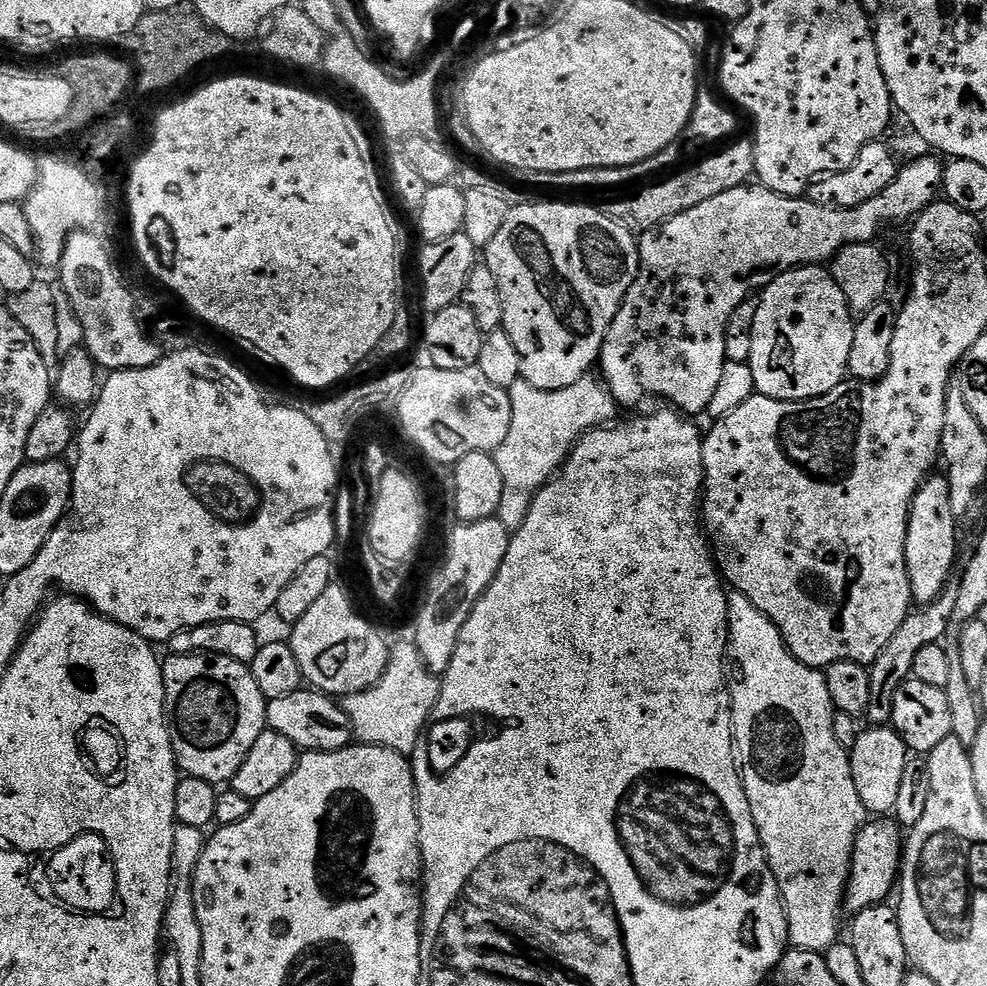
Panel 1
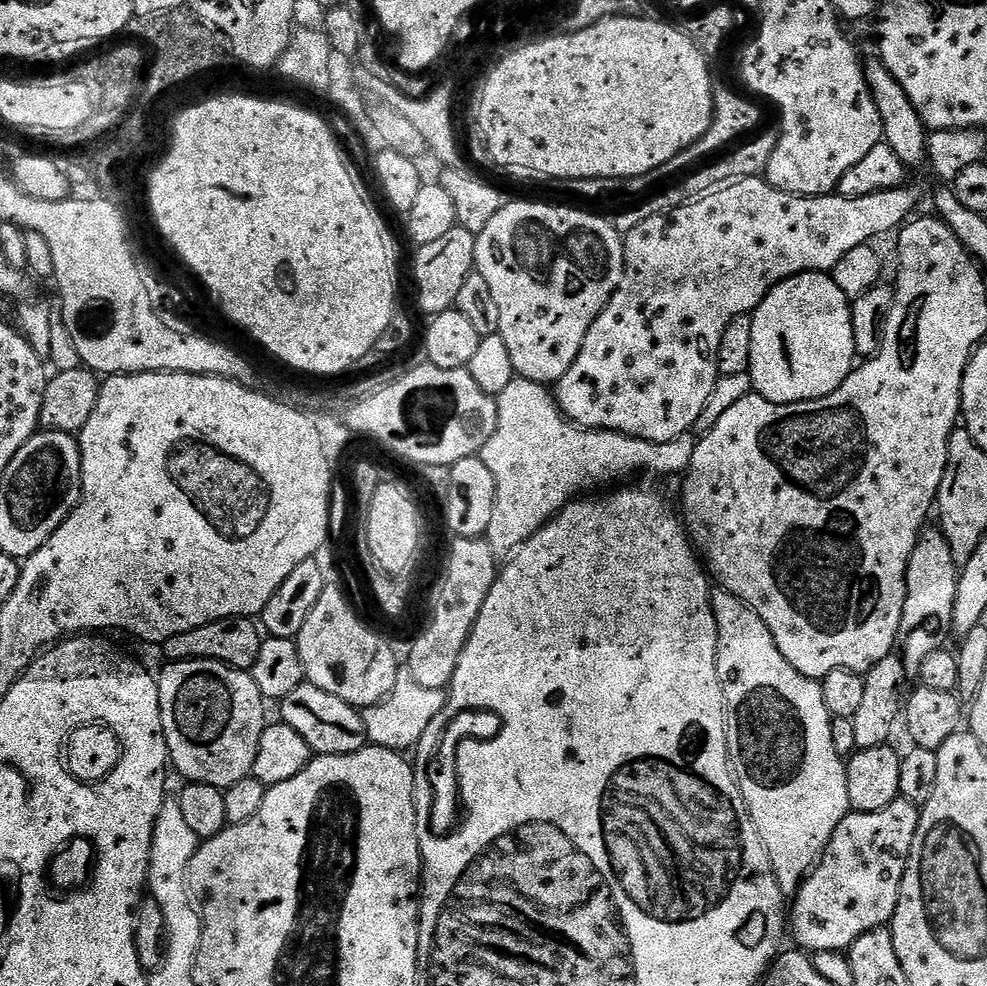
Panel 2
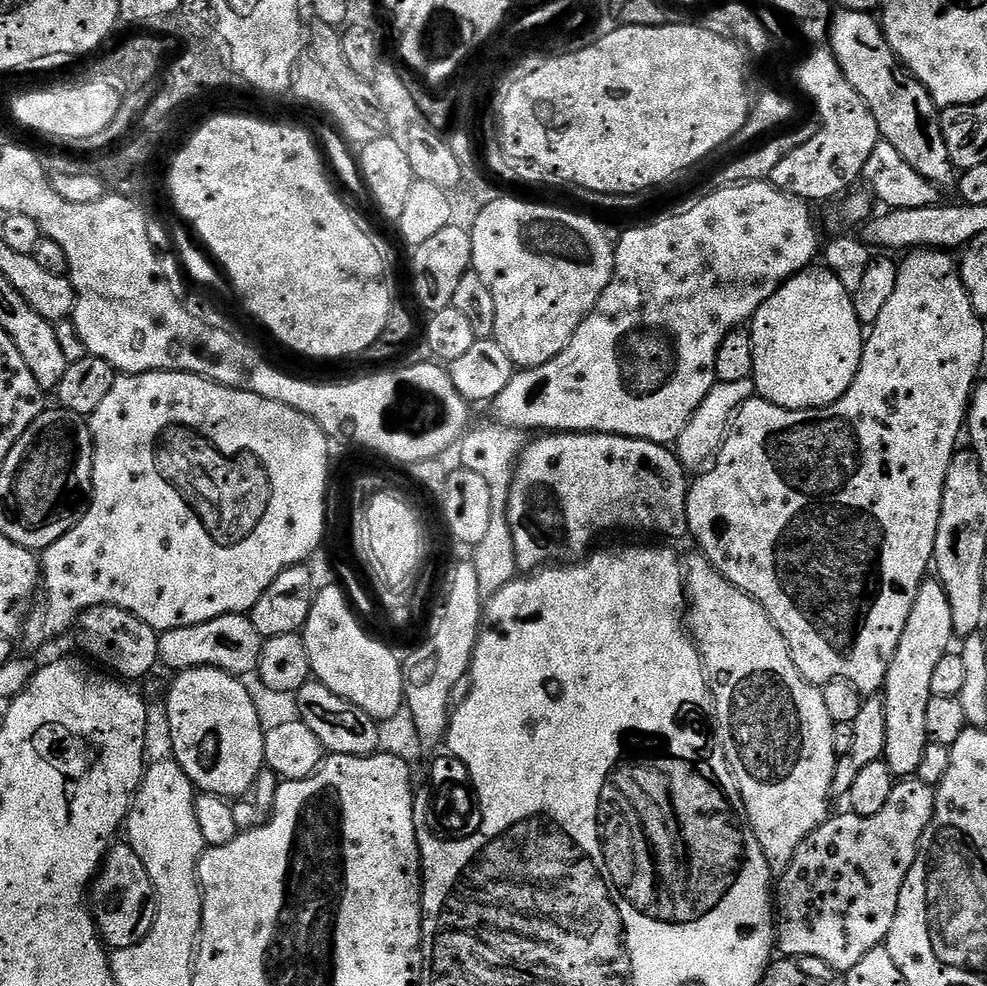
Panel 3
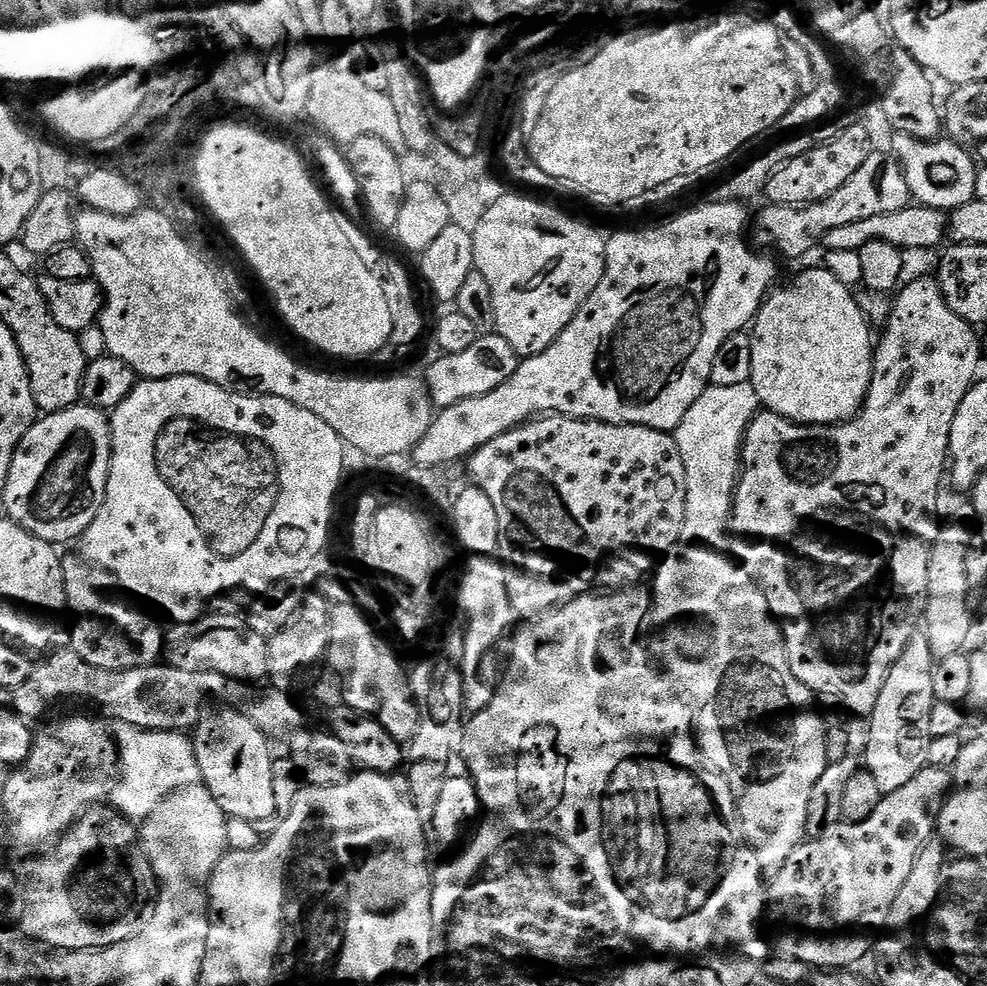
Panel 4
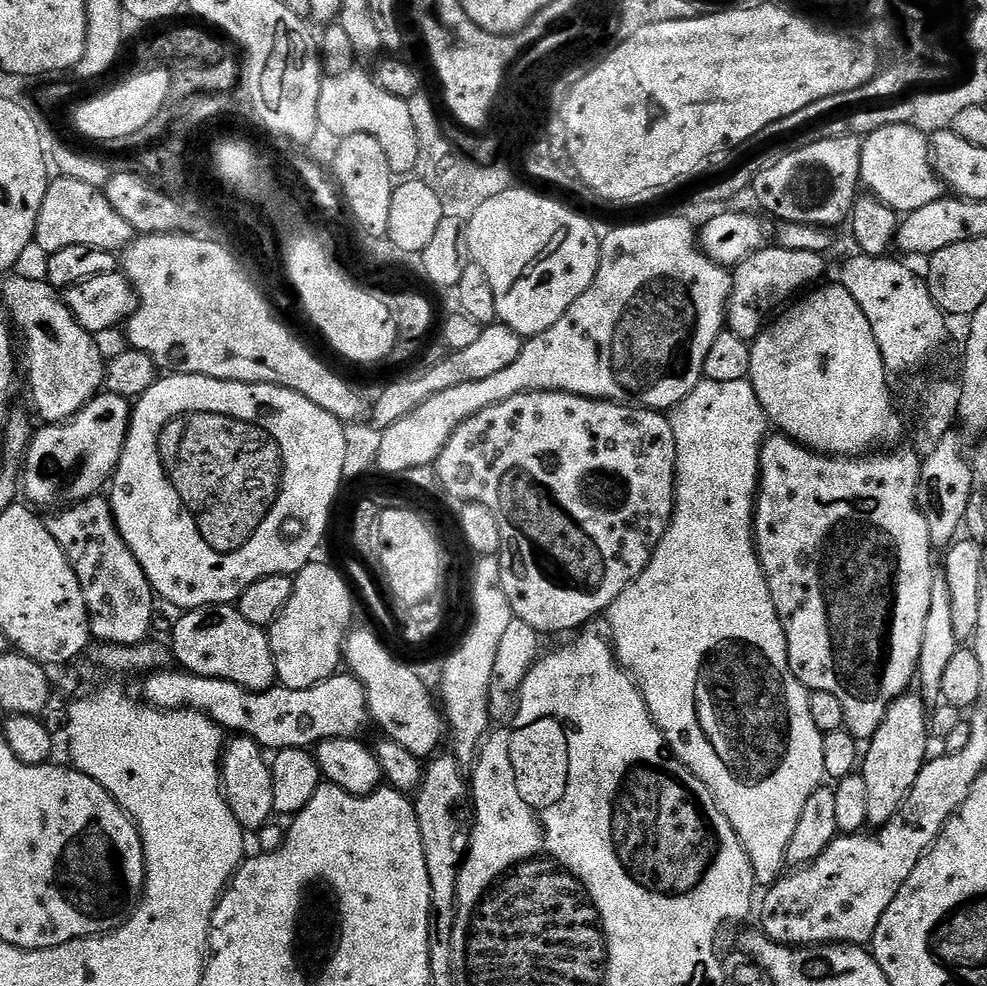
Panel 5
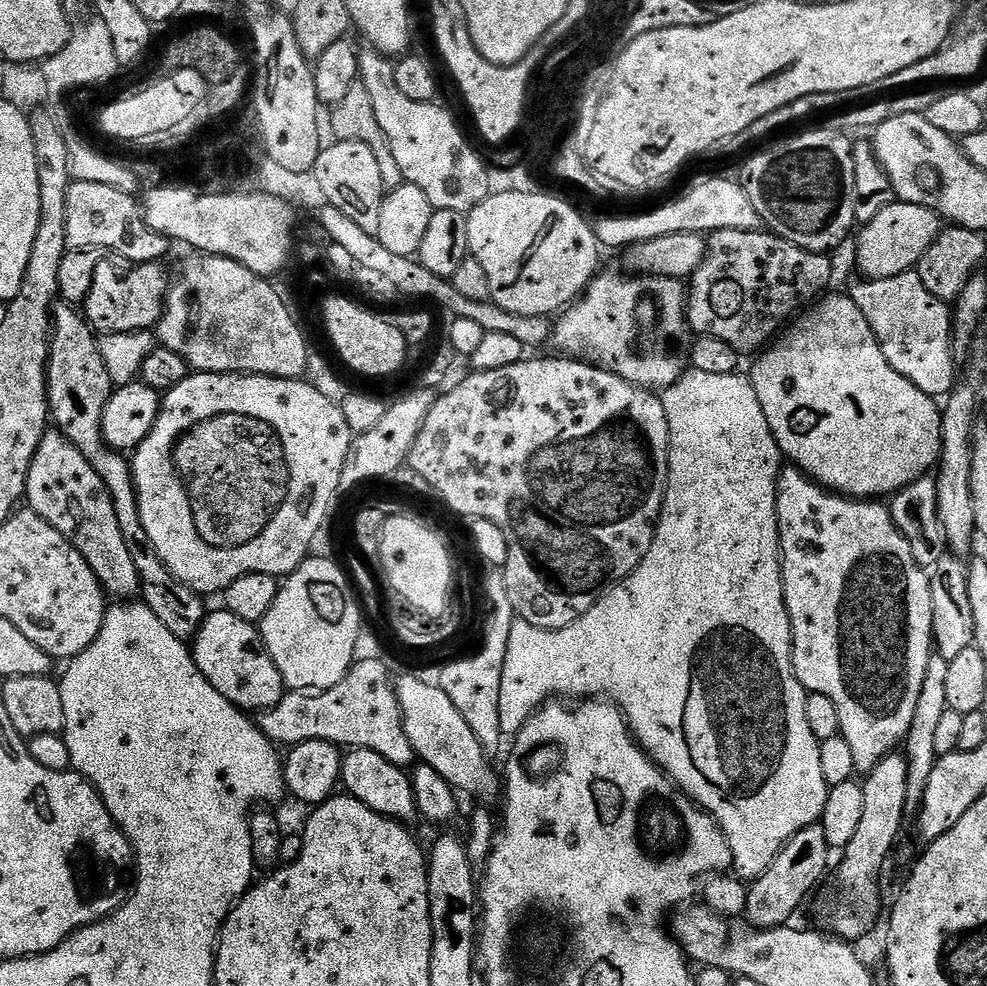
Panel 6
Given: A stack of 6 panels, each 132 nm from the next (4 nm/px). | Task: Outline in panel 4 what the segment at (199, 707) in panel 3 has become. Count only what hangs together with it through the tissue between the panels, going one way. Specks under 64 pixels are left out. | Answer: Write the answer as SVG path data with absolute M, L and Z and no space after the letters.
M219 707L213 712L205 711L190 736L198 758L198 770L202 770L202 778L210 794L214 794L227 817L242 818L252 824L259 819L275 817L274 775L271 769L274 752L268 745L271 744L269 737L236 708Z

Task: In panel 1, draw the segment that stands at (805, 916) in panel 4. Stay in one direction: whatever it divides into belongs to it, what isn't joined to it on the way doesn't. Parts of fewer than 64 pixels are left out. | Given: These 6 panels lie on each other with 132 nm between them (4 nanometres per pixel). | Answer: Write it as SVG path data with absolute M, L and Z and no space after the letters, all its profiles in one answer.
M872 818L861 828L856 836L856 841L852 847L852 861L848 867L848 886L844 890L844 908L849 913L855 914L866 910L875 904L885 903L889 899L888 895L893 895L900 879L902 867L902 829L895 819L892 818Z

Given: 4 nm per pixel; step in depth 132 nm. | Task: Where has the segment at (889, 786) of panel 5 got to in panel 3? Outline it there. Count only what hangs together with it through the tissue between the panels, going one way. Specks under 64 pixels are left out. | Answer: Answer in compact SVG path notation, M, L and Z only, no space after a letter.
M925 579L924 585L918 590L918 598L914 598L906 630L902 630L902 642L898 642L898 650L890 662L890 670L882 689L886 706L886 746L883 759L890 766L893 777L915 777L918 766L922 766L922 754L930 743L926 730L926 706L930 706L933 697L930 681L938 661L953 647L952 640L954 641L954 618L950 618L950 598L946 598L946 590L940 585L939 579Z

